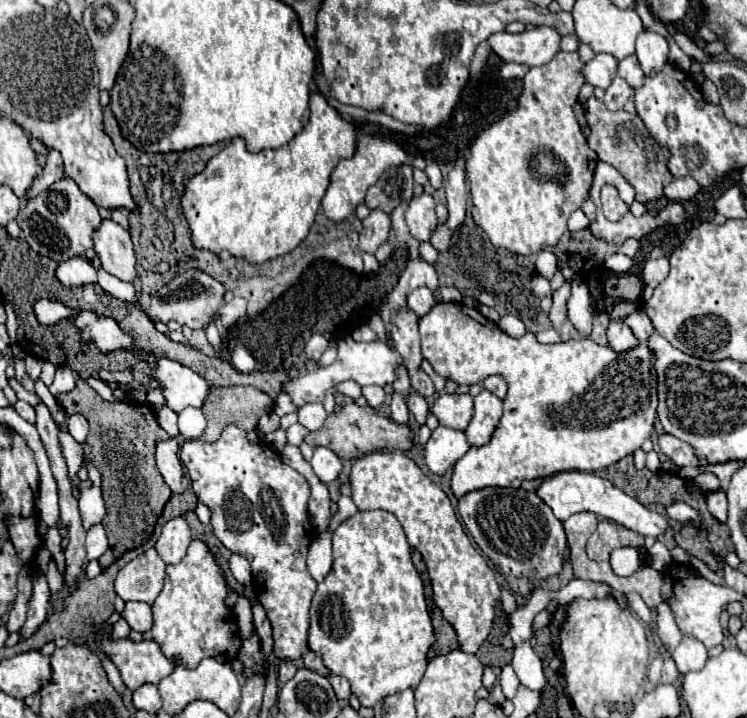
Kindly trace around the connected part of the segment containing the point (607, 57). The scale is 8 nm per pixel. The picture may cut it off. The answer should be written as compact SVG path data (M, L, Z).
M595 54L595 58L591 62L585 64L583 68L583 74L585 74L585 80L593 86L599 86L599 88L607 88L613 78L617 76L617 58L613 58L611 54Z

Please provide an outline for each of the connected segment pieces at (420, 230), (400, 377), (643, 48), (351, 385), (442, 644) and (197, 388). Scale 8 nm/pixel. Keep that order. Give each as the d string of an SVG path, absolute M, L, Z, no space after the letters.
M429 194L413 196L407 210L405 210L405 220L411 230L411 234L419 242L427 242L431 236L431 226L437 224L435 216L435 202Z
M401 366L401 370L397 370L397 380L393 382L393 388L397 390L397 392L401 392L403 396L409 392L409 388L411 388L411 384L409 384L409 376L407 376L407 372L403 370L403 366Z
M645 30L637 38L635 54L639 58L639 64L645 72L645 76L659 74L663 70L663 66L669 62L669 42L665 36Z
M353 380L342 382L337 386L337 392L347 396L356 397L356 400L362 395L361 387Z
M437 606L431 608L431 618L433 618L433 628L435 628L435 636L437 636L437 642L435 642L435 648L437 652L443 652L447 654L449 650L455 650L459 648L459 642L457 642L457 634L453 630L453 626L449 626L449 622L445 622L441 610L437 610Z
M157 358L151 376L165 388L167 406L177 414L187 406L203 406L209 394L209 384L205 378L169 358Z

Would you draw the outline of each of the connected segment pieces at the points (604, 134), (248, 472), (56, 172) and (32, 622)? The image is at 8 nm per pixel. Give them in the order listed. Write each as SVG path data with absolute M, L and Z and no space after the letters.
M591 96L583 102L583 110L585 110L585 118L591 128L587 142L589 142L589 148L597 152L599 160L615 166L633 184L635 200L651 202L651 200L661 198L663 186L673 180L669 170L665 168L669 154L667 154L667 150L657 146L657 142L647 132L643 120L637 114L629 114L625 110L611 112L605 108L603 100L597 100L595 96Z
M227 426L213 444L185 440L179 458L191 476L197 500L211 510L215 536L231 552L245 556L253 570L253 588L265 606L279 660L297 660L309 650L309 606L317 582L307 572L307 550L315 538L309 524L309 484L305 476L287 466L267 444L247 442L247 432Z
M51 150L47 154L47 162L43 166L43 174L37 176L33 180L33 186L29 186L27 190L27 198L35 198L39 192L47 190L51 184L55 184L57 180L61 180L65 174L63 174L63 160L61 160L61 154L57 150Z
M37 574L33 578L33 596L29 600L27 620L25 620L23 628L19 630L21 640L33 636L33 630L37 630L37 626L41 626L41 622L45 622L47 610L49 610L49 586L47 586L47 578L45 578L45 574Z

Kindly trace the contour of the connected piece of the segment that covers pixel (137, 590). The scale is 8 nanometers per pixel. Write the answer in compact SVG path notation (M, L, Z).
M149 548L119 570L115 578L115 592L125 602L141 600L153 604L161 592L163 578L165 562L159 558L155 548Z

